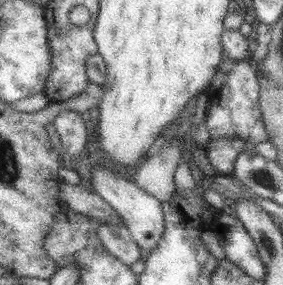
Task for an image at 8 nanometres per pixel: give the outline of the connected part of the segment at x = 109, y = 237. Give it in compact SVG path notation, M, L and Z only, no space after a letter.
M98 222L98 236L103 242L105 249L113 256L117 256L120 262L131 266L137 260L141 260L141 248L132 238L132 233L123 225Z

